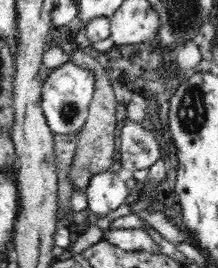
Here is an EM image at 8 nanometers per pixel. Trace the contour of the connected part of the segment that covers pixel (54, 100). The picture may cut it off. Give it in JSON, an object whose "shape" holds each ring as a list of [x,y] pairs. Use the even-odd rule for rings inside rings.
{"shape":[[[72,61],[62,64],[48,76],[43,83],[41,107],[47,125],[53,130],[54,134],[70,134],[70,132],[74,132],[74,130],[78,130],[78,128],[85,125],[95,83],[101,81],[104,76],[105,71],[100,75],[91,70],[78,67]]]}

